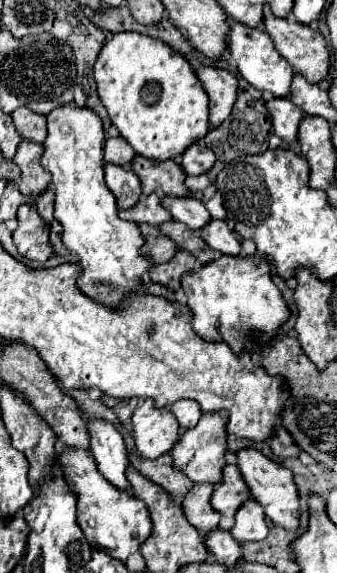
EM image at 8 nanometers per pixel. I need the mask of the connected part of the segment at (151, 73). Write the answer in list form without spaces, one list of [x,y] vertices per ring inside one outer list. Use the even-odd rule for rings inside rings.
[[[115,33],[95,63],[97,93],[119,133],[147,159],[175,159],[183,153],[187,175],[207,173],[217,161],[215,153],[197,143],[209,131],[209,99],[189,61],[161,39],[141,33]]]

